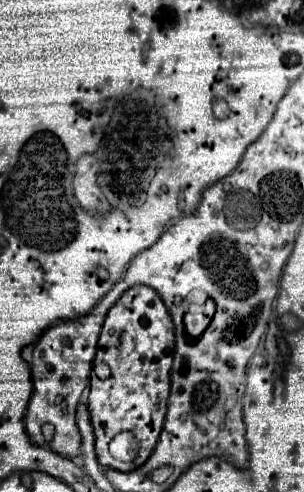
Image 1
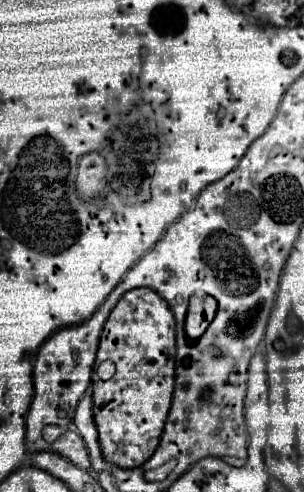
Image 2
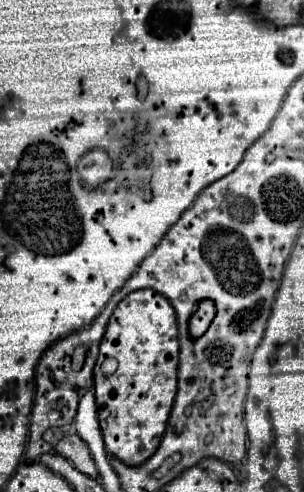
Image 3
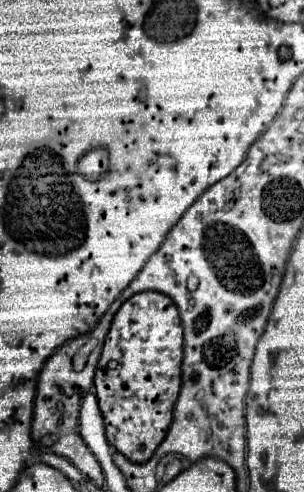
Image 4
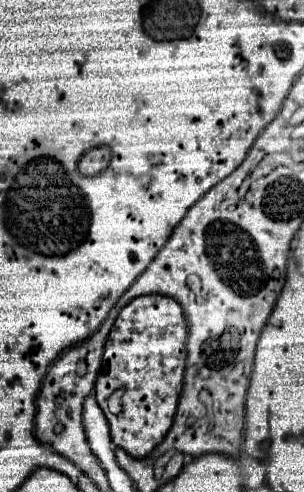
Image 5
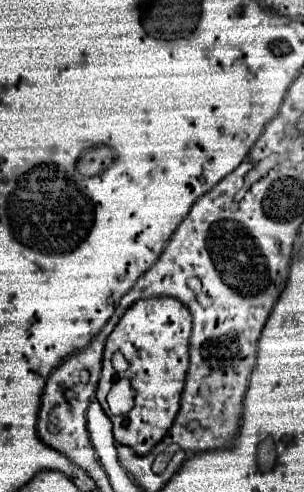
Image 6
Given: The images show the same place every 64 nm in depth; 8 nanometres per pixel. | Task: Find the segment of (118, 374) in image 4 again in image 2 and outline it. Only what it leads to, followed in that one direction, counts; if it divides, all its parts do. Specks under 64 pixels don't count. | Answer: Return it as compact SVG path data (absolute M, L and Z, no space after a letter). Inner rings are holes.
M150 288L126 292L104 324L96 360L112 360L116 374L110 380L92 376L94 420L104 458L120 468L142 466L160 442L174 392L174 328L168 302Z

